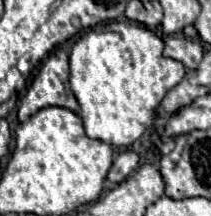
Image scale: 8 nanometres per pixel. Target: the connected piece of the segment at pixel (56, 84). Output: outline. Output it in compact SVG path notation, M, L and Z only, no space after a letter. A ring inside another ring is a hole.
M53 50L45 58L19 106L19 122L47 106L61 106L79 114L79 104L69 88L69 54L65 50Z

